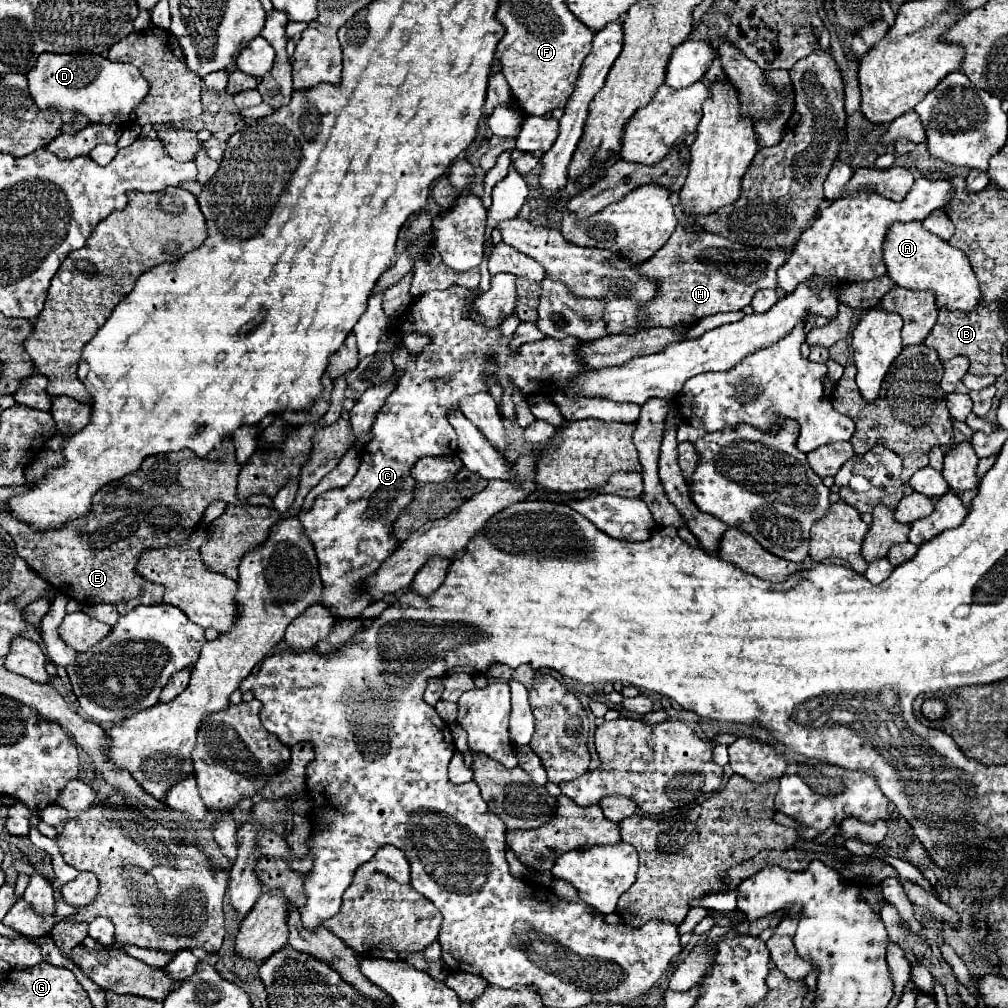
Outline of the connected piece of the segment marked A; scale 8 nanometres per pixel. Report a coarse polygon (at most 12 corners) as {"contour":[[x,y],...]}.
{"contour":[[920,221],[892,223],[886,273],[936,305],[974,309],[976,275],[962,251]]}

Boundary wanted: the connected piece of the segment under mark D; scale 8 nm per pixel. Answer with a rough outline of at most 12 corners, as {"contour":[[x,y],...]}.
{"contour":[[42,53],[28,73],[40,109],[128,127],[148,93],[134,65]]}

